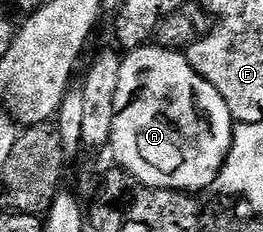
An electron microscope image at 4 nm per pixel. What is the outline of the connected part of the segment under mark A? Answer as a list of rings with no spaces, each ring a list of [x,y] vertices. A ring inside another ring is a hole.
[[[142,46],[130,51],[122,59],[121,69],[119,70],[119,86],[114,98],[114,124],[111,126],[109,144],[111,145],[111,149],[113,148],[114,158],[121,163],[118,165],[141,184],[146,184],[152,188],[170,188],[176,192],[192,192],[194,194],[201,194],[204,188],[210,187],[212,189],[216,185],[217,175],[221,173],[221,168],[225,164],[227,154],[233,145],[234,127],[235,121],[231,110],[227,110],[227,102],[223,102],[219,90],[215,90],[215,86],[211,86],[211,82],[204,80],[189,65],[188,59],[180,51],[171,48],[158,48],[156,46]]]

